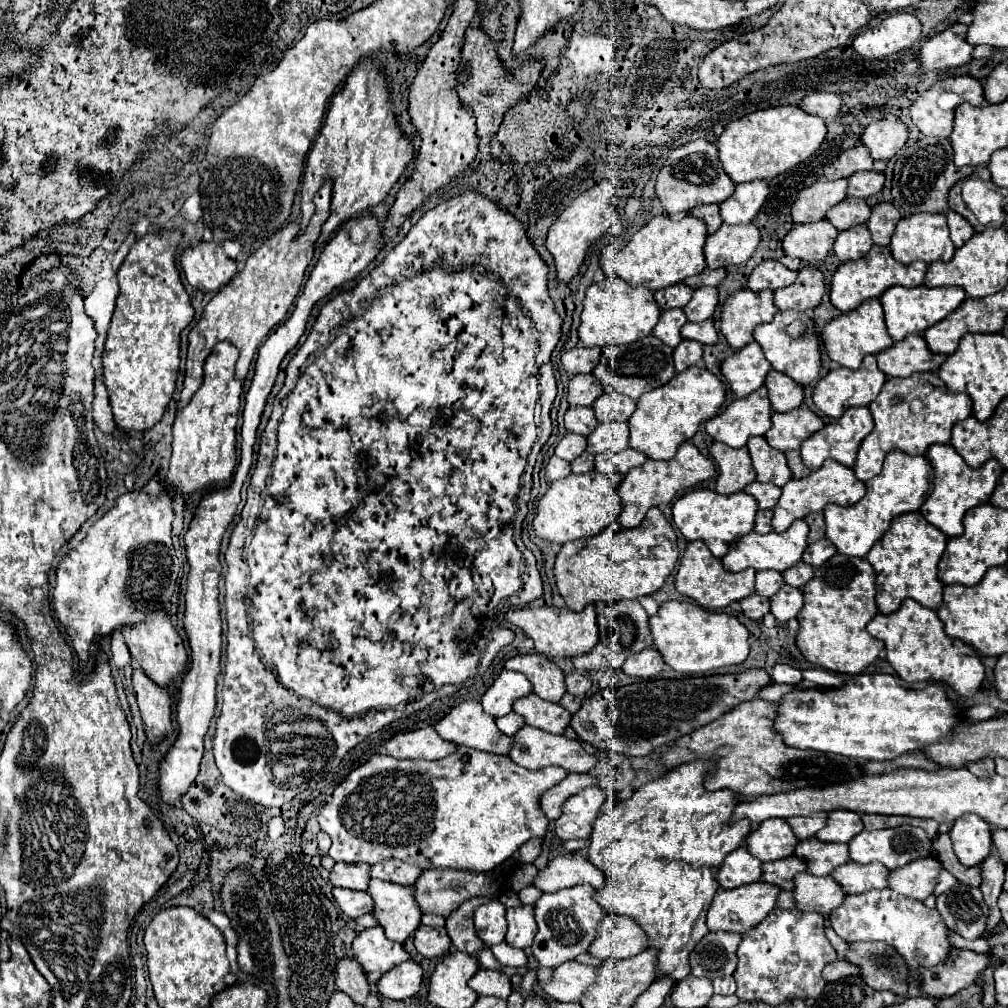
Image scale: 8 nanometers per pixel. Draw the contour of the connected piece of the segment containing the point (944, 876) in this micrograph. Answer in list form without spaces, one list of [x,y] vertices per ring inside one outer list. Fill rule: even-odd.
[[[944,868],[940,870],[940,874],[938,874],[938,878],[936,878],[936,886],[934,886],[934,896],[938,896],[938,894],[942,894],[942,892],[946,892],[952,884],[956,884],[958,880],[950,874],[950,872],[946,872]]]

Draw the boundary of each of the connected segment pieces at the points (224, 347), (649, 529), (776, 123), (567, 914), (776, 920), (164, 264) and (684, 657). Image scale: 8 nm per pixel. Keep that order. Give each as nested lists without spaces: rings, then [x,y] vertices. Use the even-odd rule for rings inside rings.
[[[218,342],[204,364],[200,390],[192,396],[184,410],[176,412],[172,424],[172,458],[170,476],[178,482],[180,492],[196,492],[200,488],[222,488],[230,482],[236,466],[236,424],[240,410],[242,380],[234,374],[238,348],[230,342]]]
[[[652,508],[638,528],[632,528],[632,530],[622,528],[614,532],[608,526],[592,538],[580,538],[576,542],[564,544],[554,562],[554,578],[566,606],[570,610],[580,612],[586,604],[594,604],[594,602],[620,602],[620,600],[632,600],[632,598],[654,594],[656,590],[660,590],[668,574],[674,570],[676,560],[678,560],[676,534],[670,522],[662,516],[662,512],[658,508]]]
[[[776,106],[730,122],[714,146],[718,148],[718,156],[726,174],[734,180],[734,184],[740,184],[752,180],[770,180],[794,168],[820,148],[824,136],[826,124],[822,118],[810,116],[798,106]]]
[[[584,884],[558,890],[554,894],[542,894],[538,898],[538,902],[534,904],[538,934],[532,944],[532,954],[538,960],[538,968],[554,968],[562,962],[574,960],[578,954],[588,952],[588,946],[596,936],[596,926],[606,914],[604,908],[596,904],[592,894],[594,890],[590,888],[590,884]]]
[[[780,908],[772,910],[756,928],[752,928],[752,932],[742,934],[736,956],[736,996],[744,1002],[758,1000],[770,1006],[782,1004],[790,998],[816,998],[826,986],[822,980],[822,968],[836,960],[836,952],[824,936],[824,918],[820,914]]]
[[[148,232],[130,248],[118,270],[120,294],[102,352],[106,386],[118,428],[142,432],[152,428],[172,398],[180,366],[180,334],[192,322],[194,308],[174,264],[180,232]]]
[[[670,600],[660,606],[660,610],[650,618],[650,632],[656,650],[660,650],[664,662],[684,674],[702,676],[716,668],[742,664],[750,652],[748,636],[750,632],[734,616],[724,612],[706,610],[694,602]]]

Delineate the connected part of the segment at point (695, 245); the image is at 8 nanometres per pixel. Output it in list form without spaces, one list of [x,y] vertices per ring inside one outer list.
[[[654,216],[646,226],[642,226],[630,242],[618,250],[602,252],[602,268],[606,276],[620,278],[632,286],[646,286],[648,290],[656,292],[668,288],[672,284],[682,282],[688,276],[696,276],[706,268],[704,262],[704,242],[706,242],[706,224],[696,220],[694,216],[684,218],[670,218],[670,216]]]

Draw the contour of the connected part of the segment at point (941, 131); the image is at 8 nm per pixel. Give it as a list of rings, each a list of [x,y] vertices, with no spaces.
[[[958,76],[958,78],[946,78],[936,82],[930,90],[926,90],[920,98],[916,98],[910,104],[910,118],[918,126],[920,134],[924,136],[934,136],[934,138],[948,138],[952,134],[952,120],[954,120],[954,110],[960,104],[972,104],[972,106],[982,106],[984,104],[984,90],[982,84],[972,78],[972,76]]]

